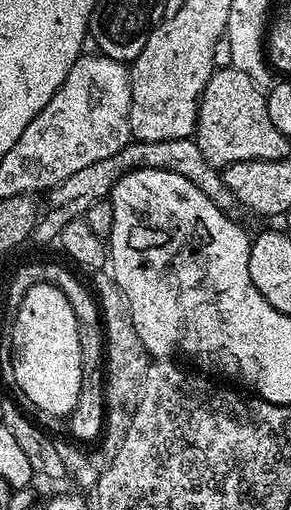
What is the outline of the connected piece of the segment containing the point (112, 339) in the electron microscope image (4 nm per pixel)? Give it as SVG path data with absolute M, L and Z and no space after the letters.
M100 271L95 277L94 296L100 306L104 327L104 431L98 443L91 447L85 447L71 439L55 442L59 458L65 467L65 478L72 480L77 485L73 486L80 491L95 490L98 479L102 479L102 471L106 471L110 459L118 455L118 447L122 447L122 439L126 439L130 419L134 419L134 411L140 402L142 383L150 364L146 347L142 347L142 339L138 339L138 331L134 331L130 307L116 286L111 272Z

